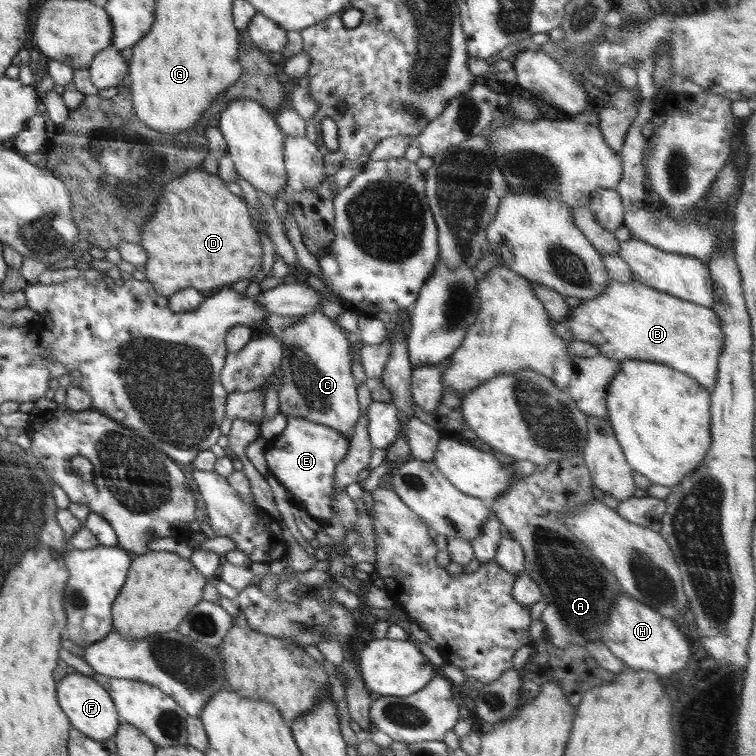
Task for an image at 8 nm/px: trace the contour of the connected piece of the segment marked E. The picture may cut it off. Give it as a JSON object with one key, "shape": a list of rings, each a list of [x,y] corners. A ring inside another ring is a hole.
{"shape":[[[287,417],[284,431],[274,437],[264,449],[264,458],[271,475],[292,494],[316,522],[333,522],[333,499],[335,498],[334,474],[337,464],[348,454],[350,439],[334,427],[312,422],[302,417]]]}

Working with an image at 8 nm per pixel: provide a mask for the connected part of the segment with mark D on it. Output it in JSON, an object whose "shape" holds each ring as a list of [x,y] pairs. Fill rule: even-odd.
{"shape":[[[196,168],[186,170],[184,174],[173,178],[162,187],[156,212],[146,220],[140,233],[140,245],[148,254],[144,265],[147,281],[162,298],[188,287],[199,291],[210,291],[218,286],[225,288],[239,280],[251,278],[261,271],[262,245],[252,224],[247,204],[240,196],[230,192],[224,183],[217,175]]]}

